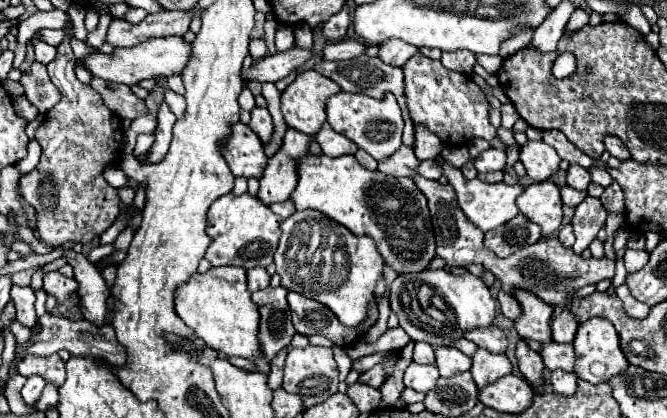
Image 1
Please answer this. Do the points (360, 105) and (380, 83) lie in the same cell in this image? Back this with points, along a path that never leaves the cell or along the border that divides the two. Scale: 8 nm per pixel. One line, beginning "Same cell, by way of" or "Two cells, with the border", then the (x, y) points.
Two cells, with the border (342, 91), (361, 93), (376, 99), (383, 99), (386, 93), (394, 94), (397, 102), (400, 104), (405, 122), (402, 135), (403, 145)

